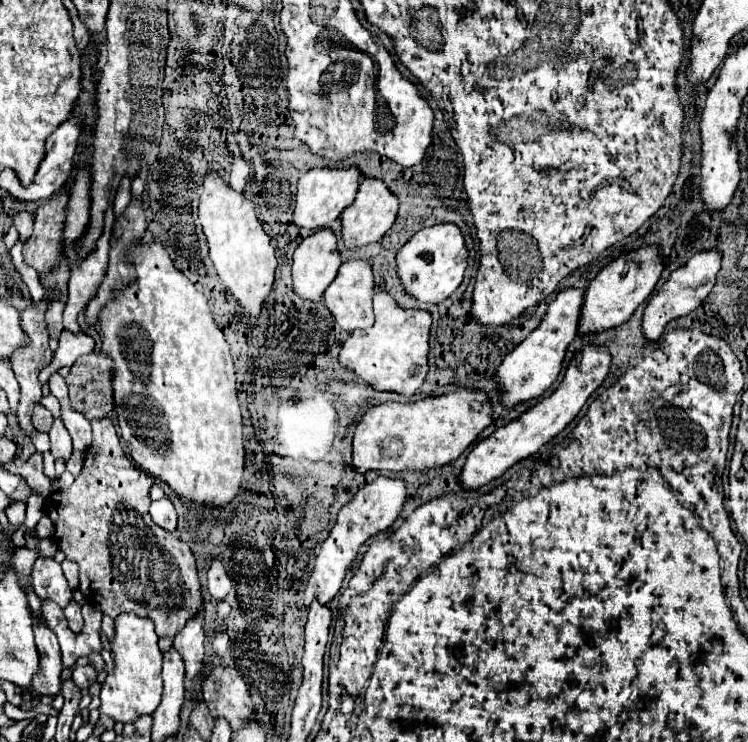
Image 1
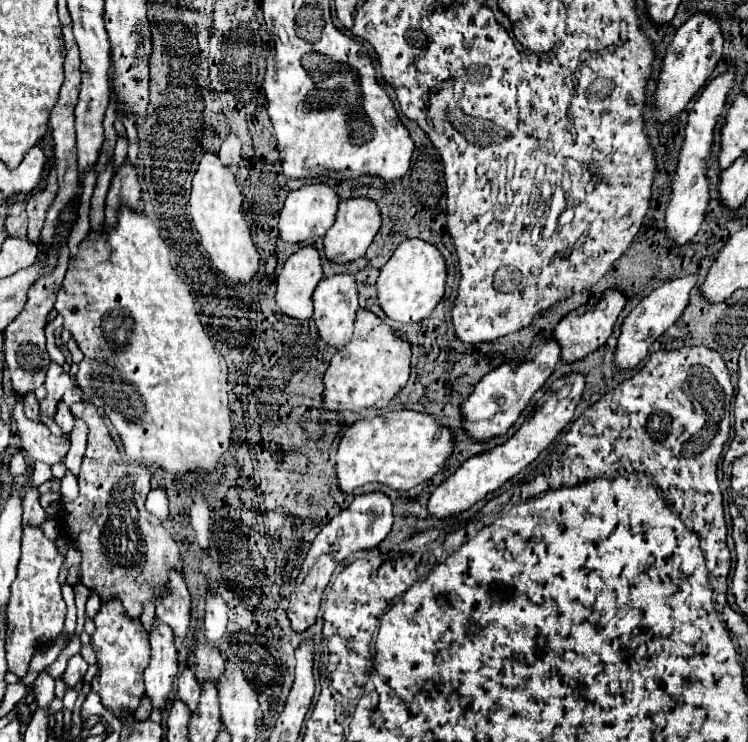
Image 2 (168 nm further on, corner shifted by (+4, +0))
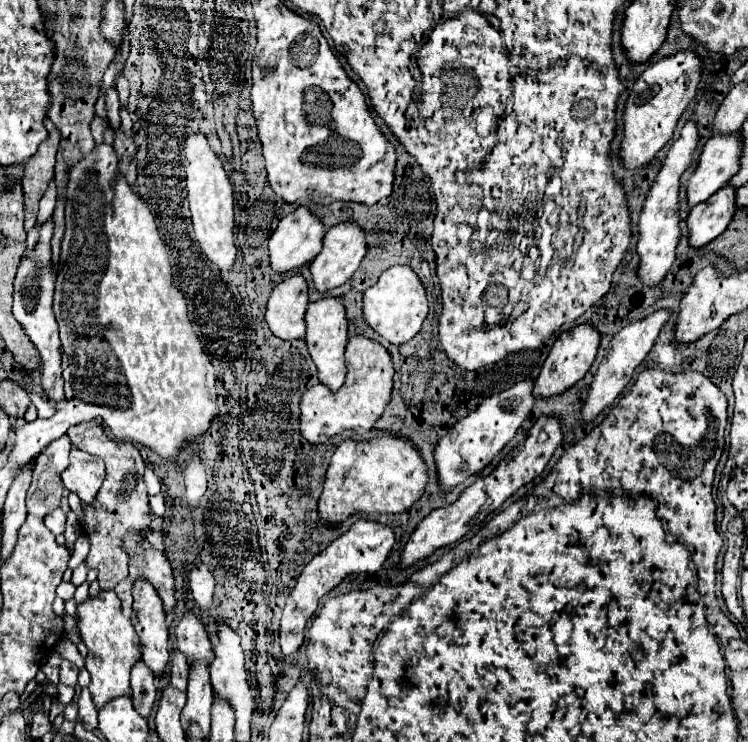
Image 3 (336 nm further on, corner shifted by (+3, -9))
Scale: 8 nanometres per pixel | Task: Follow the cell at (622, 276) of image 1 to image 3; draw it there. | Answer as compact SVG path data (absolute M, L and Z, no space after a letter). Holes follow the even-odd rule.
M577 326L577 328L571 328L567 332L561 332L557 336L557 342L553 344L541 372L539 372L539 378L535 380L535 386L533 386L533 396L535 398L551 398L551 396L557 396L565 390L569 390L575 382L579 382L587 370L591 368L593 360L595 360L595 354L597 354L597 348L599 348L599 340L601 336L591 328L591 326Z

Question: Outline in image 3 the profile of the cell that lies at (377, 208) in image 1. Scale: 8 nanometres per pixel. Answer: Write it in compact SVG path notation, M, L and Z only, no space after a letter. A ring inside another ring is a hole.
M343 222L343 224L329 228L323 238L321 254L309 264L309 272L311 272L317 292L327 292L327 290L333 290L333 288L349 282L351 276L355 274L355 270L359 268L365 252L367 252L365 232L355 222Z

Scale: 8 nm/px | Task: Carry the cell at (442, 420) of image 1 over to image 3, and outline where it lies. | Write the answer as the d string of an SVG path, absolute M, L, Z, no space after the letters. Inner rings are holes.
M381 436L375 440L345 440L337 446L325 474L323 492L317 504L319 520L327 526L337 526L353 514L377 512L399 514L411 508L425 490L427 468L419 452L409 440L395 436Z

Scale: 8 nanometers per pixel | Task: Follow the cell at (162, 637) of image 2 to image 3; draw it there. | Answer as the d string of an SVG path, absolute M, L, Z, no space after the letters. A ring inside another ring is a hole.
M147 580L133 582L133 616L131 624L141 640L141 658L161 676L169 662L169 632L163 602Z

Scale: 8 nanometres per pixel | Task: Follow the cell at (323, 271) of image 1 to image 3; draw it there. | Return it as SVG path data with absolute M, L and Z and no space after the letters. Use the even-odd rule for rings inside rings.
M293 274L279 282L265 310L265 322L273 336L281 340L297 340L305 336L305 310L309 304L307 282L303 276Z

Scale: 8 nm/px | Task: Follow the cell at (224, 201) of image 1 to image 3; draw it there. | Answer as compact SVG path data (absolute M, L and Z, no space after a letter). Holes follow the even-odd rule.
M195 132L187 136L187 144L183 144L183 168L187 170L187 202L191 204L191 232L195 232L195 240L199 248L207 246L211 240L211 250L203 250L203 254L221 270L229 272L237 258L237 248L233 244L233 184L229 182L223 164L217 154L211 150L207 136L203 132ZM199 148L199 150L197 150ZM219 168L219 178L215 170ZM201 196L201 198L199 198Z

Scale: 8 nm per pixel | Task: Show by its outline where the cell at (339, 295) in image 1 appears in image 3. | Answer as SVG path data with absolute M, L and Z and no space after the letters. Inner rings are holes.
M321 298L313 304L309 304L307 314L305 314L305 324L307 324L307 350L311 360L317 366L317 376L319 382L325 384L331 392L337 392L343 386L347 366L345 366L345 346L347 346L347 318L345 318L345 308L341 298Z

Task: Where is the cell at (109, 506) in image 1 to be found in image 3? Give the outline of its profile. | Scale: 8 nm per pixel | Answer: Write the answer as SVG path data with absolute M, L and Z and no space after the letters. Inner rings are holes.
M89 420L89 422L81 422L77 426L71 426L67 434L75 448L85 450L93 456L99 456L107 468L105 482L103 482L95 502L91 504L91 508L83 504L83 512L85 512L83 530L91 540L91 552L87 556L87 566L99 570L97 580L99 580L101 590L113 590L119 584L119 580L127 578L129 554L121 550L123 534L143 536L143 530L151 524L149 494L147 494L147 486L143 482L145 462L143 462L139 450L131 442L111 440L105 434L99 420Z

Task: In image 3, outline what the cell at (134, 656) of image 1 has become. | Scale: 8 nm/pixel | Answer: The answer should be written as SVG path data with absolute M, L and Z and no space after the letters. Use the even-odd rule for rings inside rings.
M101 590L95 598L87 598L77 604L77 626L79 634L89 650L85 658L85 668L91 674L89 692L95 706L103 706L113 698L129 696L129 672L137 660L141 660L141 642L135 636L133 624L121 614L121 600L113 590Z

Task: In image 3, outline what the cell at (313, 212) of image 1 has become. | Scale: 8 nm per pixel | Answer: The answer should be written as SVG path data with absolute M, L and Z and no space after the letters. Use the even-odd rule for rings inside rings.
M297 208L293 214L285 216L277 230L271 234L269 238L269 266L279 272L291 272L291 270L299 270L301 266L309 264L315 260L315 256L321 252L323 248L323 236L325 236L325 228L319 222L317 216L313 216L307 208Z

